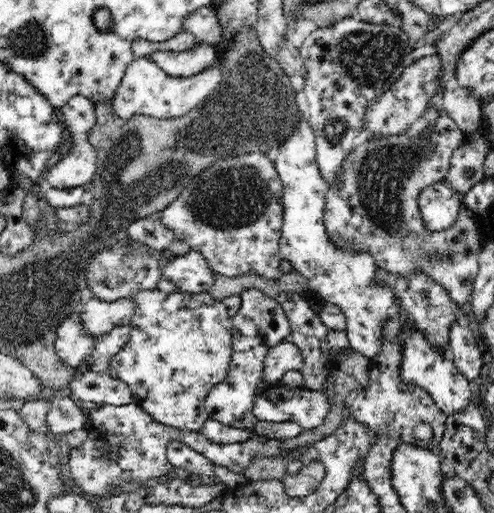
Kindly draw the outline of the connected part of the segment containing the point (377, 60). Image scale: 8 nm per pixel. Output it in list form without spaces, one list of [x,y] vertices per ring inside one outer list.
[[[354,16],[317,28],[303,41],[298,51],[306,69],[304,93],[309,105],[308,122],[315,134],[316,162],[325,183],[333,187],[341,181],[343,162],[353,151],[353,139],[363,130],[368,103],[385,93],[401,77],[403,70],[414,62],[411,56],[413,42],[398,23],[372,24]]]

